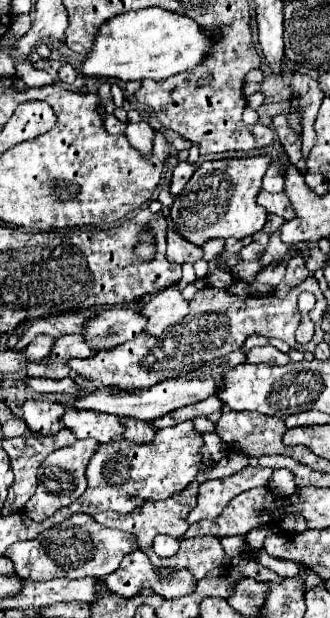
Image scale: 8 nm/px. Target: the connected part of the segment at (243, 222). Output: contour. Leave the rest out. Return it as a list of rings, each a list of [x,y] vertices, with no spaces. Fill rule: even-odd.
[[[263,155],[247,159],[205,161],[195,169],[183,193],[171,207],[169,217],[173,221],[173,229],[197,247],[209,239],[245,239],[261,231],[267,219],[267,211],[255,203],[255,197],[261,189],[261,179],[269,163],[271,159]]]

